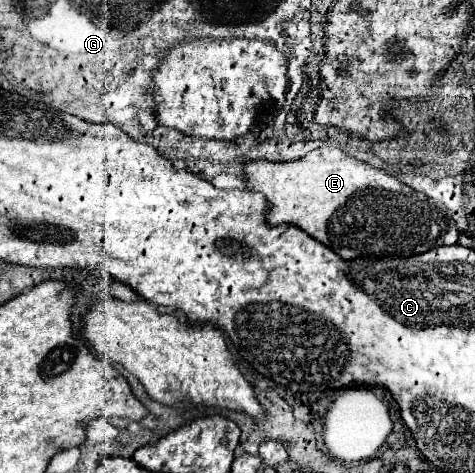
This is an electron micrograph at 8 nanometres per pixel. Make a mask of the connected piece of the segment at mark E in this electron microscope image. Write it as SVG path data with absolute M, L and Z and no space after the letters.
M320 147L320 149L314 149L310 151L308 155L304 155L302 159L296 159L296 161L284 161L284 163L270 163L270 161L250 161L246 167L246 181L248 181L248 189L250 191L260 191L270 203L272 203L272 209L268 211L268 221L272 225L278 225L278 223L294 223L298 225L300 229L304 229L308 235L312 235L314 239L318 239L320 243L324 243L326 247L330 247L332 251L336 251L342 259L354 259L354 257L410 257L414 253L424 253L424 251L430 251L434 247L442 247L442 245L456 245L458 243L458 225L456 221L448 215L448 209L444 205L440 205L438 201L426 197L424 193L420 191L414 191L412 187L404 185L400 179L396 179L394 175L386 173L384 169L378 169L378 167L372 167L348 153L344 153L342 149L338 147Z

